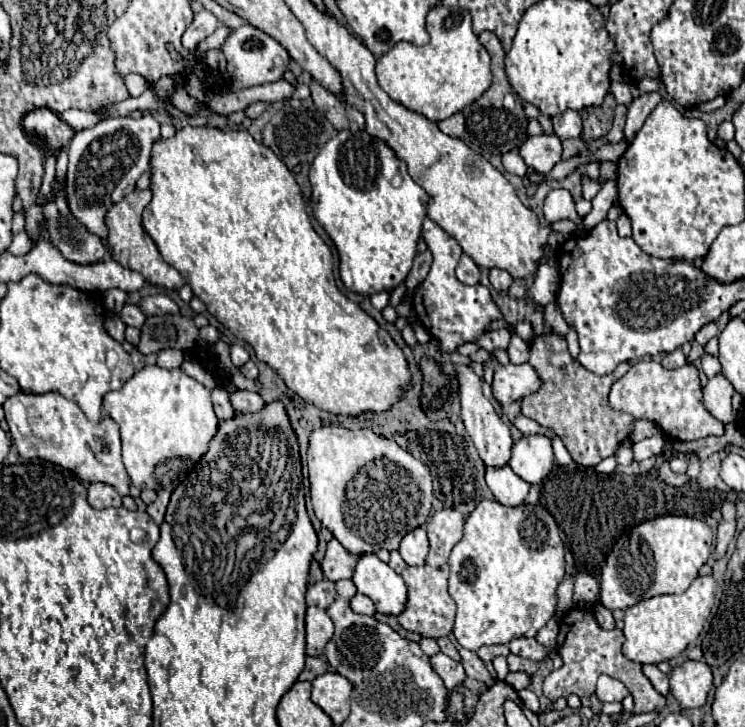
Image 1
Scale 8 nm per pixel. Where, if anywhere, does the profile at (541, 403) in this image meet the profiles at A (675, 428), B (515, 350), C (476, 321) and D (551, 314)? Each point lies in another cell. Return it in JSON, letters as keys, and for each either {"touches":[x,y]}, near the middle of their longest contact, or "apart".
{"A":{"touches":[609,392]},"B":{"touches":[529,352]},"C":"apart","D":{"touches":[557,334]}}

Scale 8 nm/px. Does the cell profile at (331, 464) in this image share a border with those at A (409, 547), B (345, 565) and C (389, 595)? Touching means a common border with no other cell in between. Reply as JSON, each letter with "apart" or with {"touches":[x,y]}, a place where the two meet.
{"A":{"touches":[409,532]},"B":{"touches":[344,547]},"C":{"touches":[366,553]}}

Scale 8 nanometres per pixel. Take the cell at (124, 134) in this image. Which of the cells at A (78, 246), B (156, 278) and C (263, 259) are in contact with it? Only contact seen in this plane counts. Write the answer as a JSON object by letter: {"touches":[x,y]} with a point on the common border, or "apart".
{"A":{"touches":[75,218]},"B":{"touches":[110,209]},"C":{"touches":[150,151]}}

